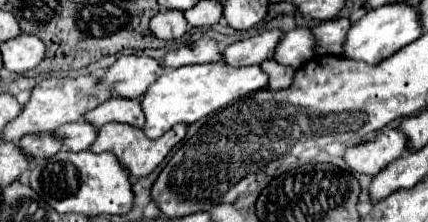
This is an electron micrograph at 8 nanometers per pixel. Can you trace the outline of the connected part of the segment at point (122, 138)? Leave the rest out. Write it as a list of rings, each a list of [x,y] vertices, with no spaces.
[[[104,124],[104,128],[98,130],[98,138],[92,144],[92,152],[114,152],[116,158],[120,160],[120,164],[132,174],[132,176],[146,176],[150,174],[164,158],[166,154],[186,136],[188,126],[186,124],[176,124],[176,128],[170,128],[164,136],[156,138],[156,140],[148,140],[148,136],[144,136],[142,128],[132,128],[130,124]]]

